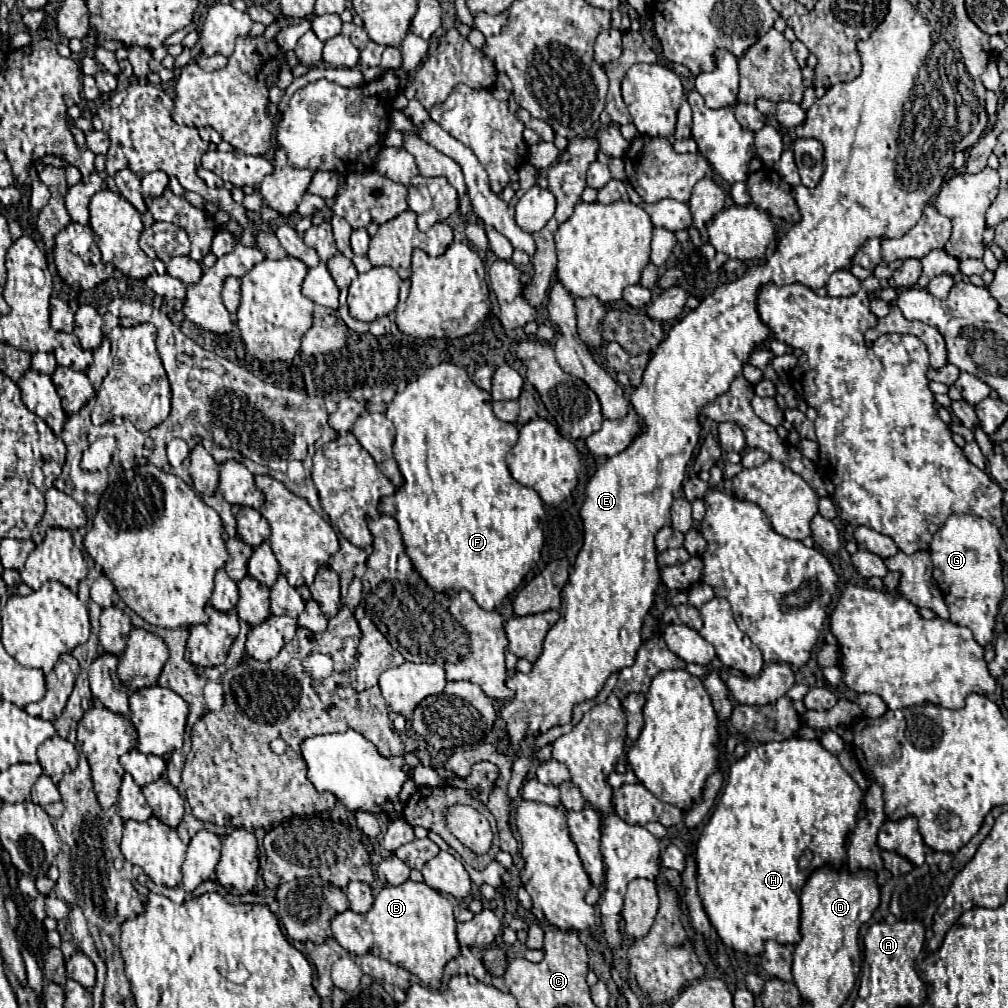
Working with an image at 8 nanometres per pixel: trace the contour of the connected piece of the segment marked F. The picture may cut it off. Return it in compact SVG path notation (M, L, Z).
M452 362L435 365L407 383L389 403L387 419L397 429L393 453L405 477L405 483L393 495L393 517L403 535L405 555L433 591L447 593L449 597L469 591L481 609L495 611L539 561L545 539L541 529L545 509L539 493L519 485L505 463L507 453L517 443L517 427L501 423L493 415L491 395L475 387L467 371Z

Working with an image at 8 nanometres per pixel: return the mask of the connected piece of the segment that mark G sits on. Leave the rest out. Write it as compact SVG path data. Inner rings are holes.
M955 513L947 517L947 521L933 535L933 541L929 545L929 553L935 565L933 577L949 607L949 621L969 627L981 647L987 647L993 641L993 627L1005 591L999 547L1001 533L993 523L975 515Z

